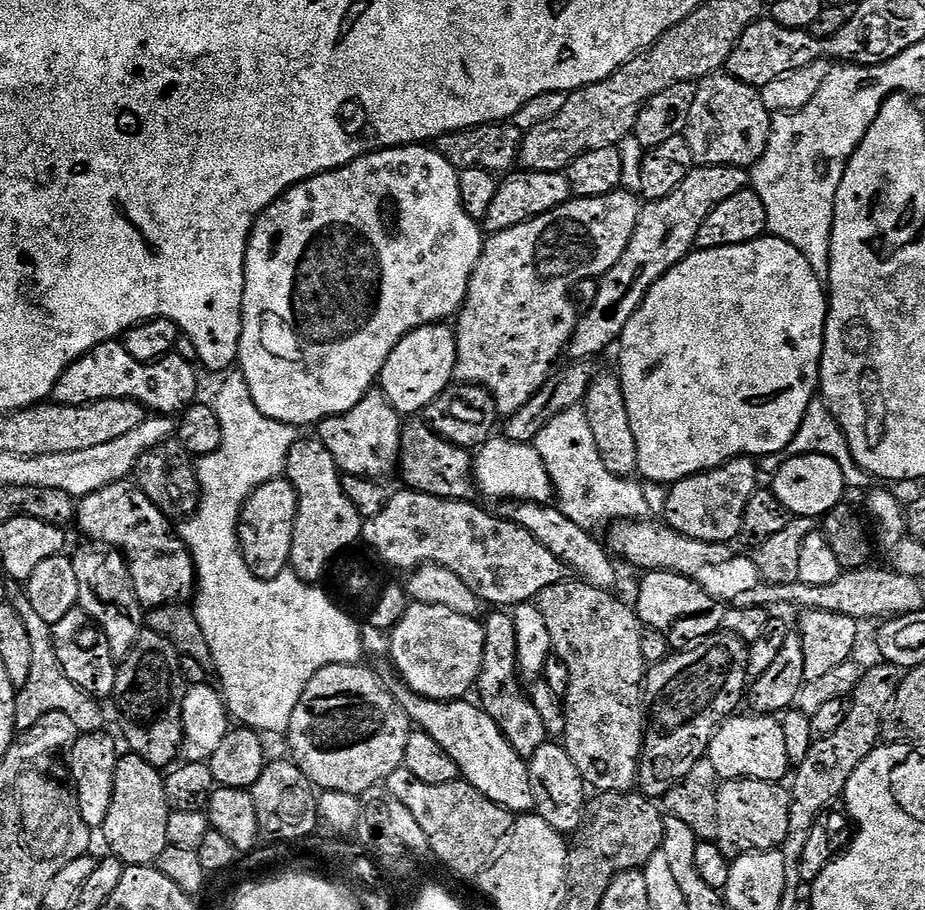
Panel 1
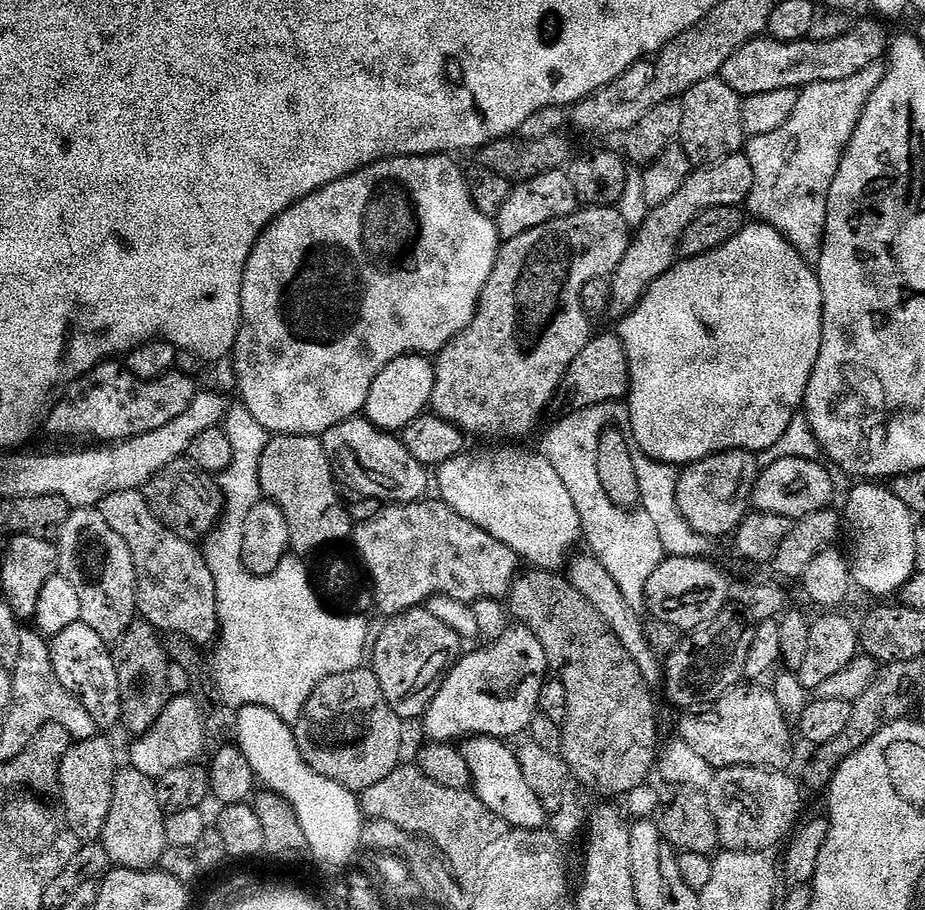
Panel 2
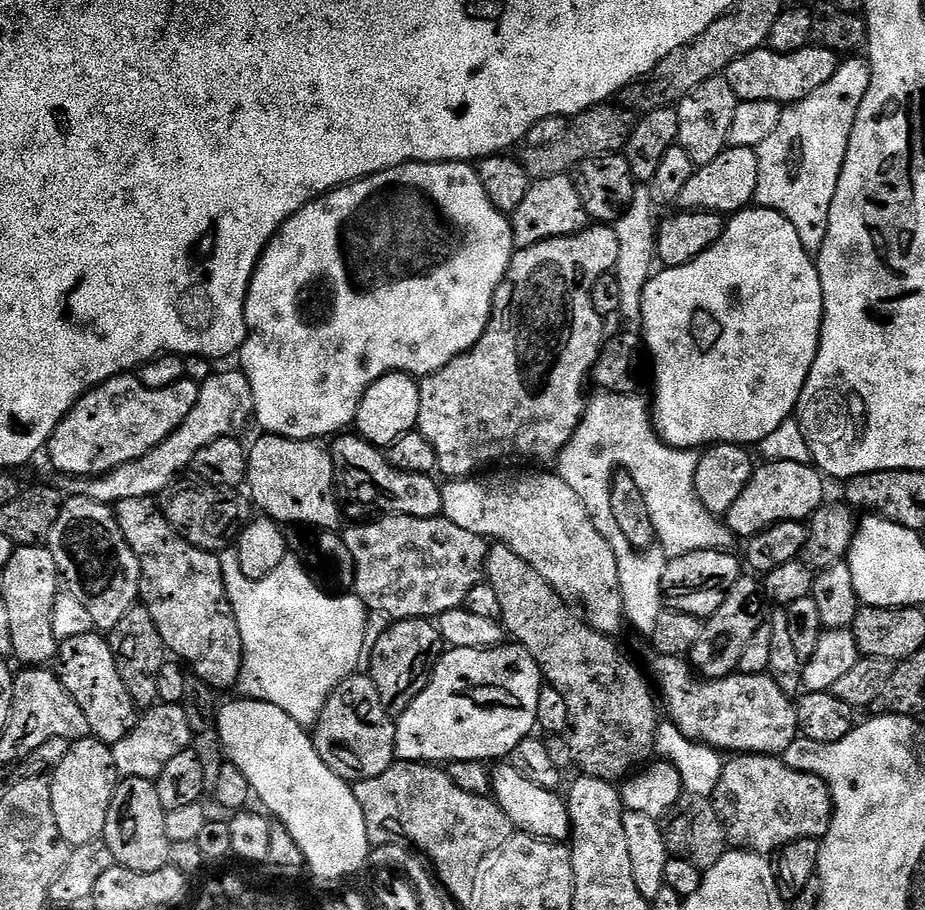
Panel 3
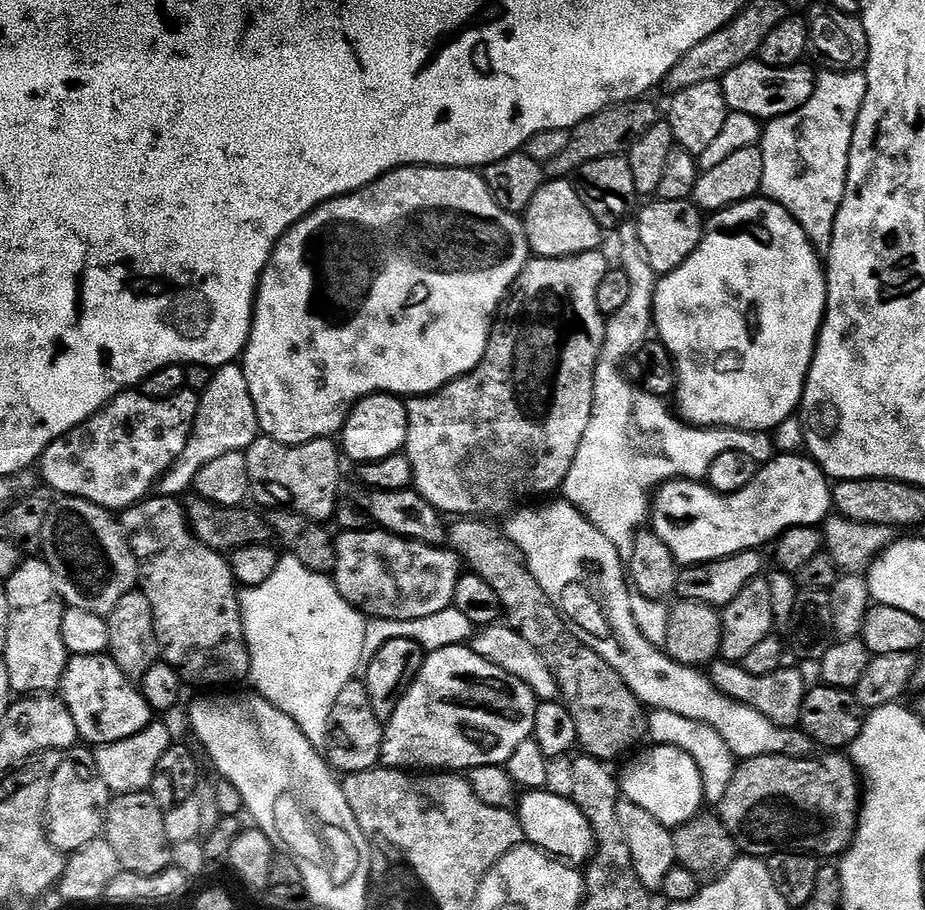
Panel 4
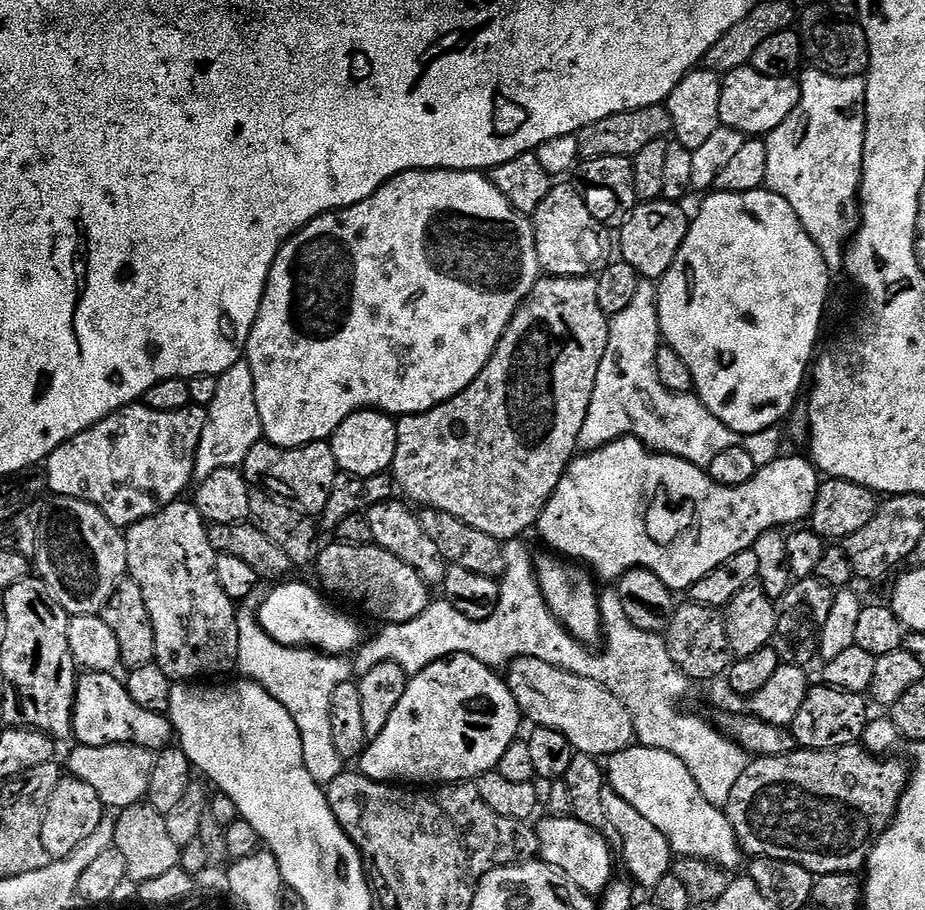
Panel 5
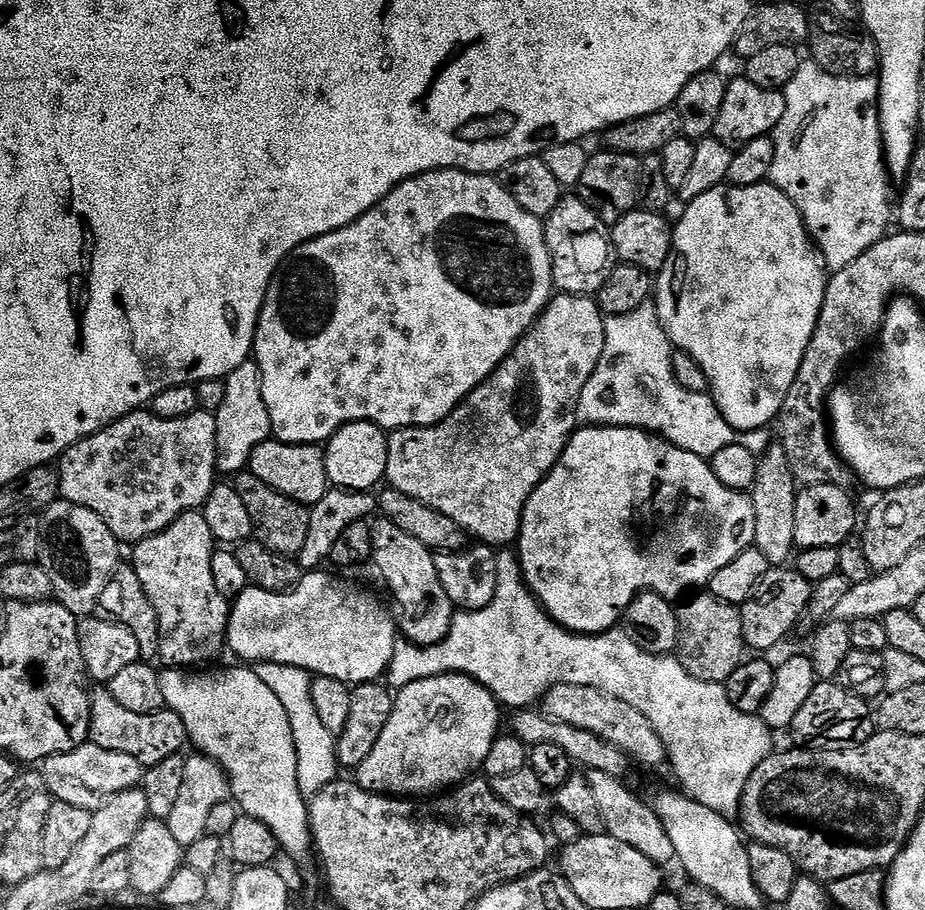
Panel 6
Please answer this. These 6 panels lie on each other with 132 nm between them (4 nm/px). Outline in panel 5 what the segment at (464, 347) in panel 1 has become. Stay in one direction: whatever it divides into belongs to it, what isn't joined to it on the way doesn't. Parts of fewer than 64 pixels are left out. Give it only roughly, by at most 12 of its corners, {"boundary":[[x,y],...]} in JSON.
{"boundary":[[545,275],[454,398],[396,420],[413,505],[501,542],[577,455],[608,321]]}

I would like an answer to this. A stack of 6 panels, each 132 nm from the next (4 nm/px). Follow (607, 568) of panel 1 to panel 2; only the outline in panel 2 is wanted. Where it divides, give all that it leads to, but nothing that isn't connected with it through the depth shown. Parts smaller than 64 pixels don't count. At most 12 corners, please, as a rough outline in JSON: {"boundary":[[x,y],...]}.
{"boundary":[[573,555],[569,582],[602,614],[649,688],[664,683],[645,621],[596,556]]}

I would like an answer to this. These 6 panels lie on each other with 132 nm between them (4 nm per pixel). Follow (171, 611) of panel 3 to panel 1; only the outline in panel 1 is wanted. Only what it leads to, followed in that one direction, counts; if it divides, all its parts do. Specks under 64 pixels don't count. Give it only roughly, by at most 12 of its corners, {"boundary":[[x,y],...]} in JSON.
{"boundary":[[122,479],[74,524],[128,561],[151,610],[193,599],[196,564],[174,527]]}

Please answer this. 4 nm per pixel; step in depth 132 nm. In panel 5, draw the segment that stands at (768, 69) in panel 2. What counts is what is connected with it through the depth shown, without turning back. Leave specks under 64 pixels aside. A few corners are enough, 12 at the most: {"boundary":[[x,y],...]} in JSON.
{"boundary":[[723,73],[723,127],[764,138],[799,101],[796,76]]}

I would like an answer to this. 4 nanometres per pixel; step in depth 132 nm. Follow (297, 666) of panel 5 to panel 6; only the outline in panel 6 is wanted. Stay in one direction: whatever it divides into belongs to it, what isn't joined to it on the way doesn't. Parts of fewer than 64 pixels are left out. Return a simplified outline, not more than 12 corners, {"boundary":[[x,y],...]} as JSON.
{"boundary":[[285,664],[254,671],[290,718],[298,790],[326,790],[341,771],[337,737],[314,706],[313,677]]}

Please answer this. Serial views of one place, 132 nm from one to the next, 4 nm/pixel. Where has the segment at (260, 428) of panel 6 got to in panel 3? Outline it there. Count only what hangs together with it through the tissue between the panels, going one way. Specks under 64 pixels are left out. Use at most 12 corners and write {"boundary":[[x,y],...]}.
{"boundary":[[243,371],[213,374],[150,454],[68,496],[115,506],[159,497],[194,454],[253,419]]}

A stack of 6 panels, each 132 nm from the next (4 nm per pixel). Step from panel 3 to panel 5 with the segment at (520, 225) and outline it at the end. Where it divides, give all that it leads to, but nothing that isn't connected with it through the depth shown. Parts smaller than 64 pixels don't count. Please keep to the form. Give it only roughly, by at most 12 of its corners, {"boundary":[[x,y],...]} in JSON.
{"boundary":[[575,183],[531,217],[541,273],[595,277],[614,256]]}

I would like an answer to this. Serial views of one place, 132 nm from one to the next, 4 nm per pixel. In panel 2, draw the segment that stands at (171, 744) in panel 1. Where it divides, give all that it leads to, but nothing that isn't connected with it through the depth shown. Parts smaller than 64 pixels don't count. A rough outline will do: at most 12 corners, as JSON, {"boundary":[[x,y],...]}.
{"boundary":[[137,618],[114,644],[122,724],[148,732],[168,705],[168,650]]}

